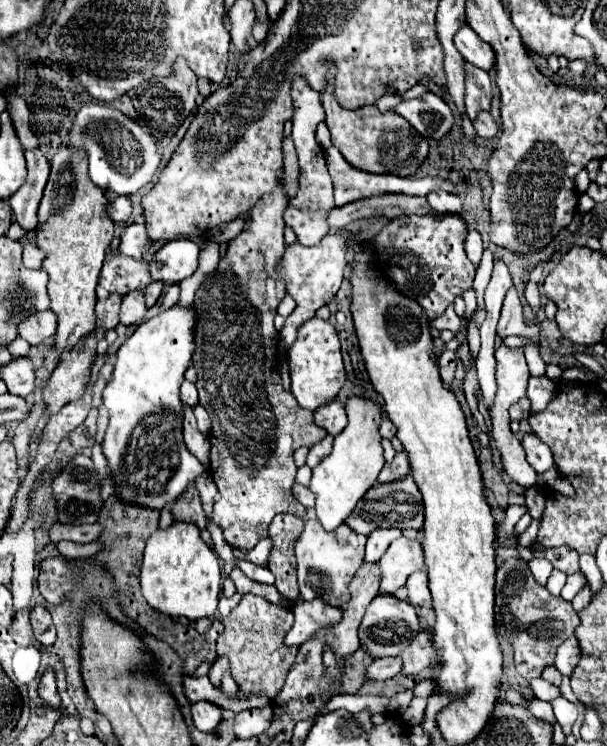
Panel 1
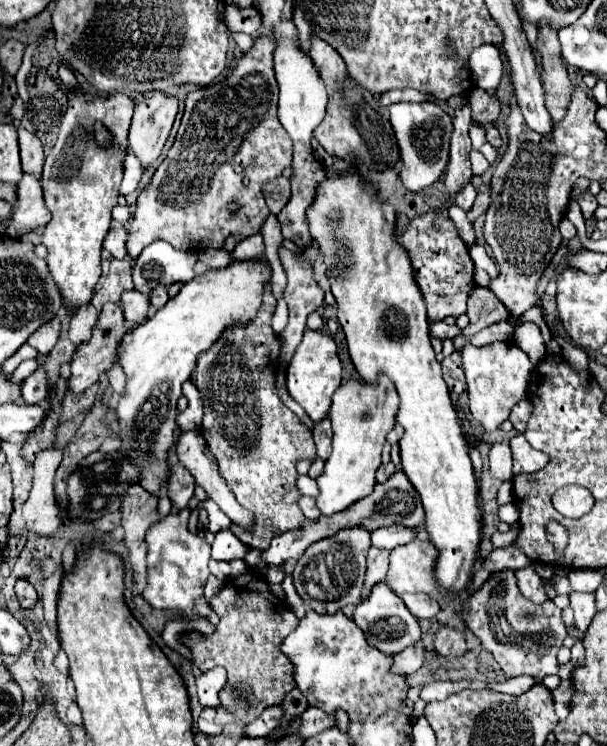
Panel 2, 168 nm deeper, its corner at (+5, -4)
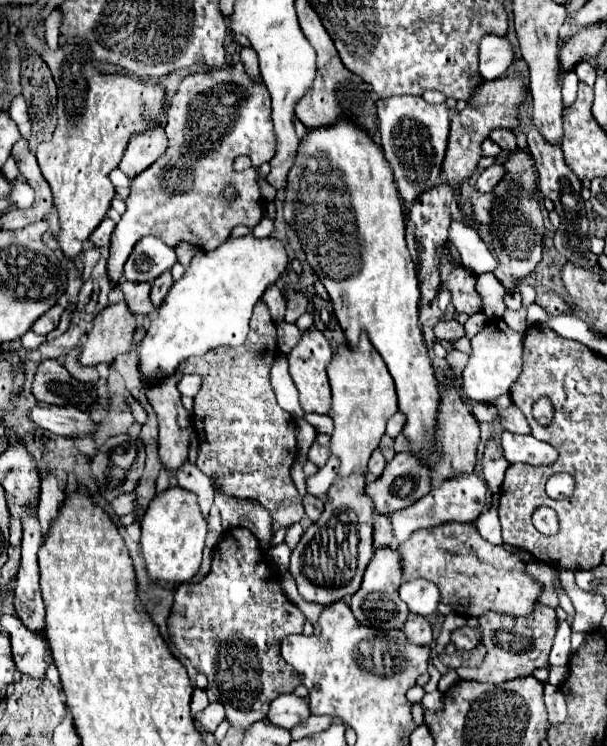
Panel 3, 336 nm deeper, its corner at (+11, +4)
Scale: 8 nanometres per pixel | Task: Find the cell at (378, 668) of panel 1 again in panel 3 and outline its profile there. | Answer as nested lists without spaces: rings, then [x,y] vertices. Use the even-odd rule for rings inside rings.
[[[413,615],[407,623],[405,623],[405,637],[409,639],[409,643],[413,645],[431,645],[431,625],[425,617]]]

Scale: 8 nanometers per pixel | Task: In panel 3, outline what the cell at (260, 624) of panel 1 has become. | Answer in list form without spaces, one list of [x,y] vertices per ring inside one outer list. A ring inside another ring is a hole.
[[[229,529],[225,531],[225,537],[217,543],[215,551],[213,551],[213,565],[211,565],[211,571],[205,579],[201,579],[199,583],[181,583],[179,585],[179,591],[175,591],[175,603],[173,603],[173,611],[171,611],[171,617],[167,621],[167,631],[169,631],[169,639],[171,643],[177,647],[177,651],[181,655],[185,655],[193,667],[203,673],[207,679],[209,679],[209,685],[207,685],[207,695],[209,695],[209,701],[211,703],[221,703],[227,711],[227,721],[233,725],[233,727],[239,727],[239,729],[249,729],[255,721],[261,721],[271,705],[271,701],[283,693],[293,693],[297,685],[301,685],[301,679],[295,675],[295,671],[285,663],[285,659],[281,657],[279,653],[279,643],[283,637],[291,635],[291,633],[301,633],[303,631],[303,621],[305,621],[305,615],[285,597],[285,593],[281,591],[279,587],[279,573],[269,567],[269,561],[267,561],[267,555],[259,549],[259,543],[257,539],[251,535],[251,531],[247,529]]]

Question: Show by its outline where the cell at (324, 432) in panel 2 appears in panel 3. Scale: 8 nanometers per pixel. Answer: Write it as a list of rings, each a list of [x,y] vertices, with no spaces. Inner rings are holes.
[[[319,433],[317,439],[313,441],[307,457],[309,457],[313,463],[317,463],[317,467],[323,467],[323,465],[327,463],[327,459],[329,459],[329,435]]]

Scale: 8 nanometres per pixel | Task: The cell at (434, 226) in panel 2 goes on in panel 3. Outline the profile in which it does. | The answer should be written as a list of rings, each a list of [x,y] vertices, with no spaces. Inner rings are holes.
[[[437,249],[439,257],[439,271],[441,271],[441,289],[447,289],[451,293],[453,305],[457,313],[473,315],[481,311],[481,297],[475,291],[475,279],[477,275],[463,265],[453,265],[447,257],[447,249]]]

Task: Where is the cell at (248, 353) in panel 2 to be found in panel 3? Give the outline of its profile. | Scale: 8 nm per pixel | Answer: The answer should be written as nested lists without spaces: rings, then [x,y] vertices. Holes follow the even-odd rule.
[[[261,299],[251,317],[251,331],[241,347],[217,347],[181,363],[181,373],[201,375],[203,385],[195,395],[193,423],[199,439],[197,467],[213,475],[223,493],[237,499],[261,503],[273,519],[273,533],[299,523],[305,515],[301,495],[291,479],[291,465],[297,457],[297,423],[277,405],[269,371],[277,355],[275,323]]]

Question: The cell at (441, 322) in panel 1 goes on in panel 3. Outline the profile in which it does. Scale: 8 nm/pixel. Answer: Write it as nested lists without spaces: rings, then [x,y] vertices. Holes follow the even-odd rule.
[[[451,319],[451,321],[439,321],[433,327],[433,331],[435,331],[437,339],[447,339],[447,341],[453,341],[453,339],[459,339],[459,337],[465,335],[463,325],[459,321],[455,321],[455,319]]]

